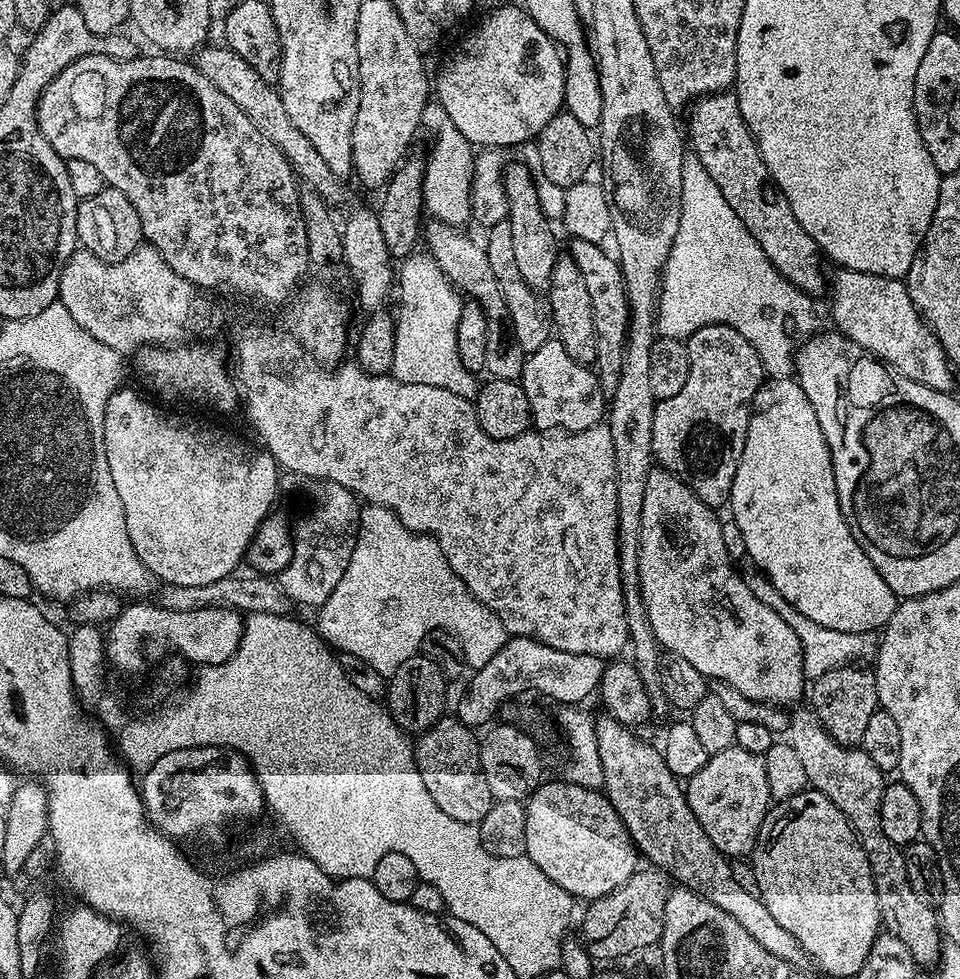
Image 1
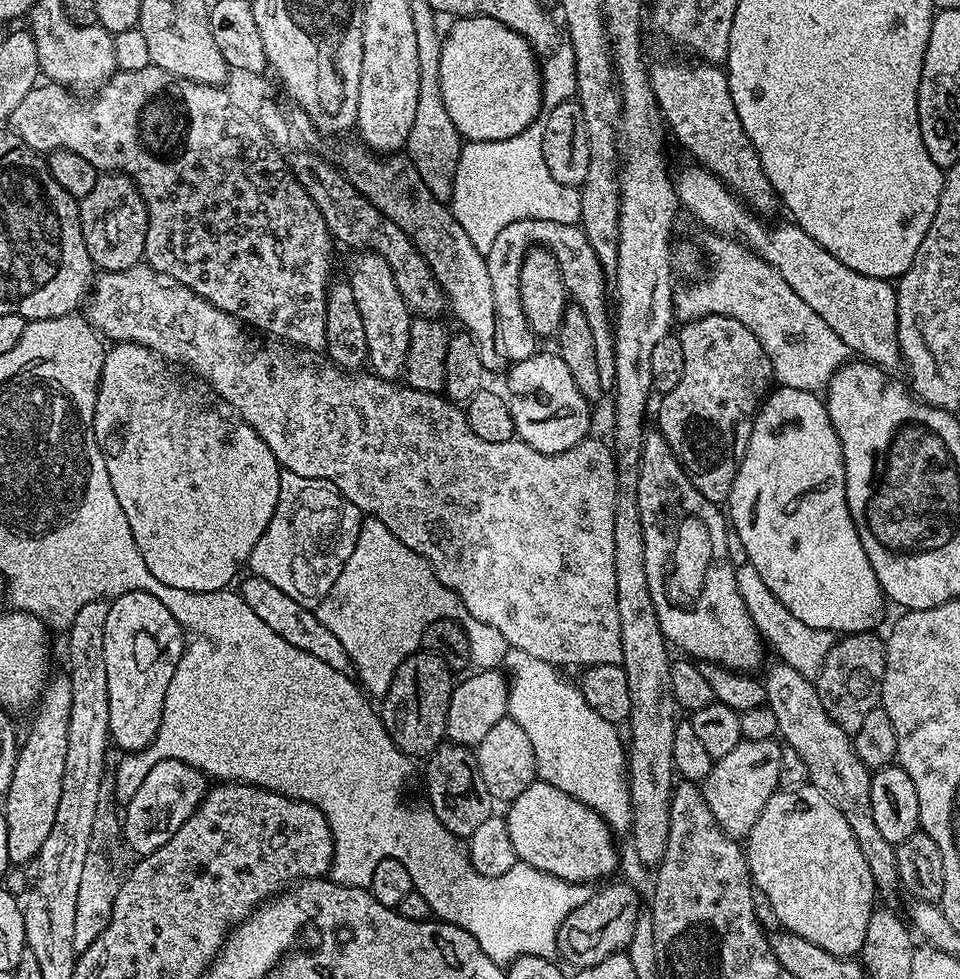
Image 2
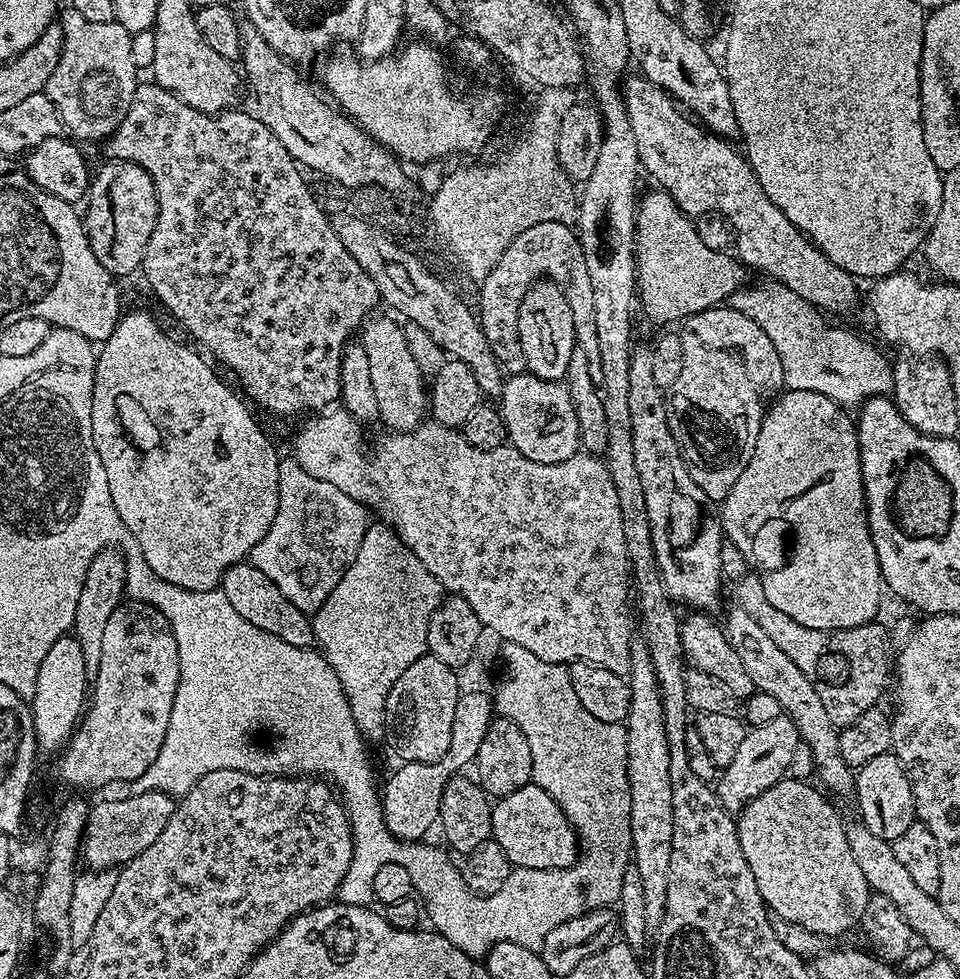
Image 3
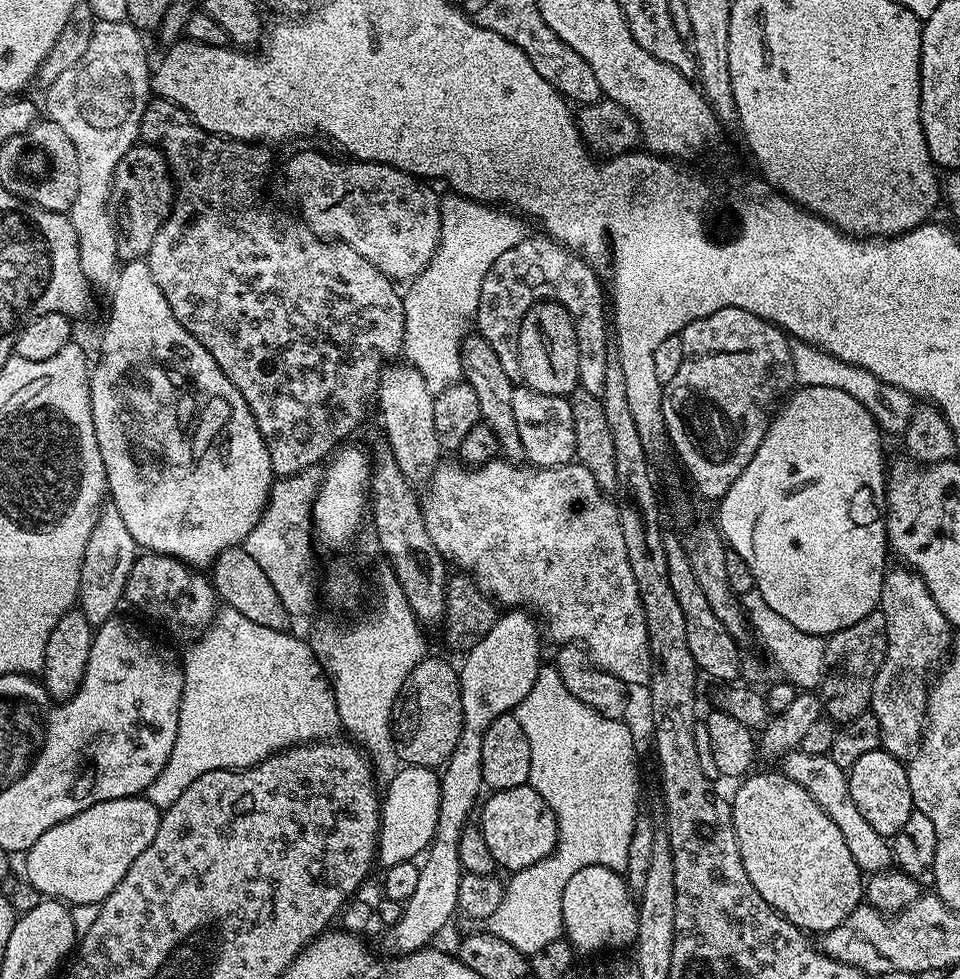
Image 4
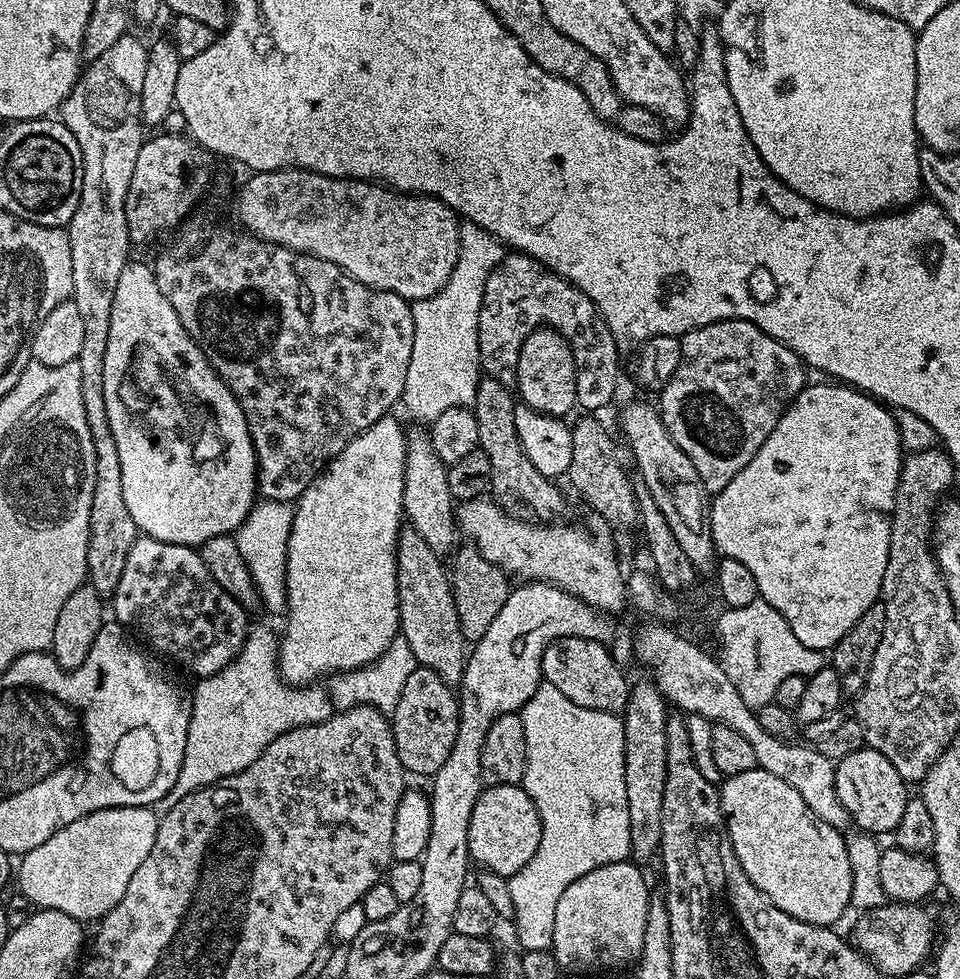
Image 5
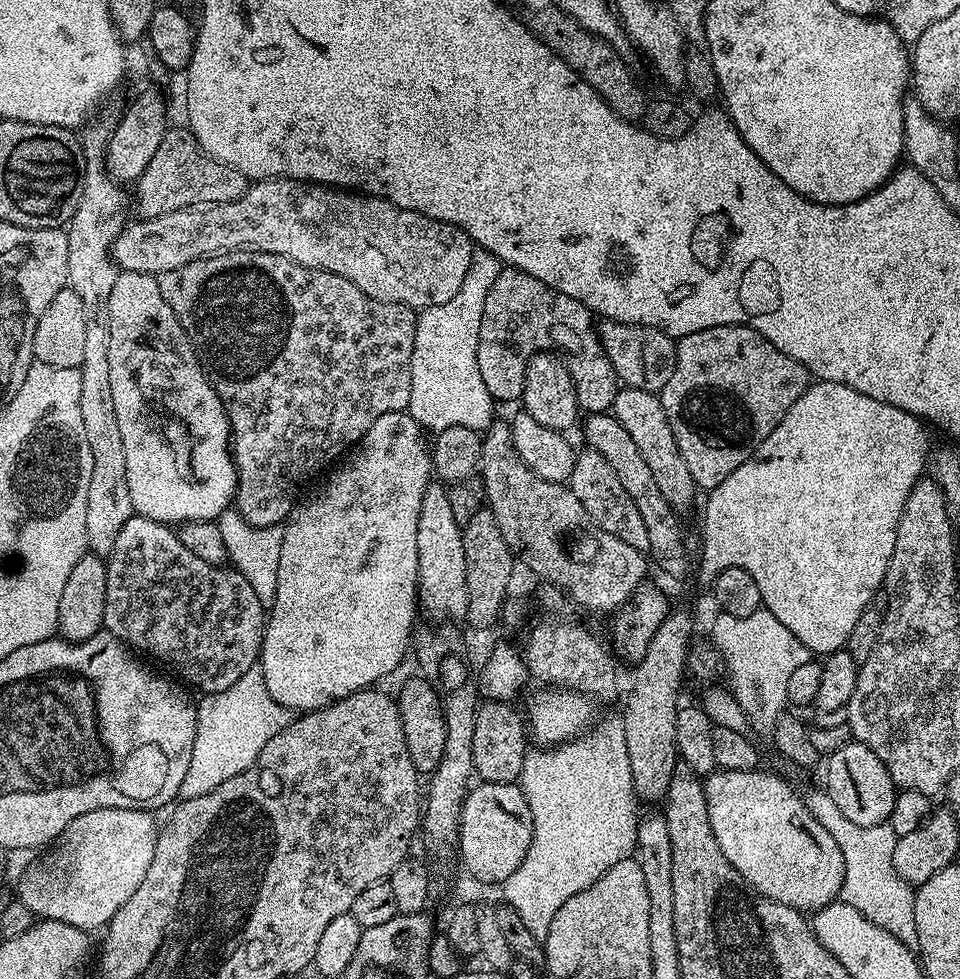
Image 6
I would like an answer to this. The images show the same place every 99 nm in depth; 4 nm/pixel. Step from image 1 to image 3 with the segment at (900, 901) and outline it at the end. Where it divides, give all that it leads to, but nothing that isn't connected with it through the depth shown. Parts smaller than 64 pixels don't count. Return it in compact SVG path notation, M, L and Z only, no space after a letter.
M733 603L731 607L728 617L722 620L722 627L730 646L738 650L738 659L750 674L750 682L754 682L756 691L771 694L778 701L778 706L782 706L784 715L789 716L798 726L801 741L810 746L810 754L814 754L816 759L815 775L820 776L819 783L829 793L837 792L840 796L851 797L856 786L854 770L843 761L842 754L839 753L840 733L822 706L816 680L802 674L802 670L790 662L788 655L771 640L770 634L766 634L766 630L762 630L762 626L758 626L758 622L754 622L754 618L750 618L750 614L742 610L740 604Z

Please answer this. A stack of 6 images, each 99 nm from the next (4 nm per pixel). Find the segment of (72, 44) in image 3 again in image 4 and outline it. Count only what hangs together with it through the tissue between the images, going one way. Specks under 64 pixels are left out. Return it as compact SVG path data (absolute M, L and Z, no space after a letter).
M100 22L93 27L90 46L83 60L77 67L58 74L53 84L47 85L44 96L44 108L47 119L52 120L74 142L74 154L78 154L78 198L74 198L74 206L70 219L74 226L74 234L78 234L78 256L82 262L82 272L86 274L88 283L93 286L116 283L116 273L122 261L118 254L116 241L116 222L110 211L112 198L112 179L118 162L140 140L140 123L142 114L150 103L150 67L148 68L148 52L144 49L141 29L127 22Z

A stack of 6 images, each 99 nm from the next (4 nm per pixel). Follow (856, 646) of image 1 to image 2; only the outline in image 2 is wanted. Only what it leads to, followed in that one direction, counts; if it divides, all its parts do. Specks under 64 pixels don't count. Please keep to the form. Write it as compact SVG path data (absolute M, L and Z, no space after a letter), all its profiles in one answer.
M755 563L739 565L736 568L736 581L738 594L742 594L742 602L746 602L746 610L750 610L750 616L754 618L754 624L767 645L776 650L780 655L777 657L783 663L794 666L794 670L798 670L798 674L802 674L807 680L815 681L820 675L820 667L824 665L826 654L830 654L832 645L838 639L837 633L806 626L806 622L794 618L794 614L790 614L790 610L786 610L786 606L782 606L782 602L774 598L765 573Z

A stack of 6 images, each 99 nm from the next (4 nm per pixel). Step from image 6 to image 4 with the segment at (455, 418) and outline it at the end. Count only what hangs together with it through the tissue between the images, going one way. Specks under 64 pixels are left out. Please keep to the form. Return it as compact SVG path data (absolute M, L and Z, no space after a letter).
M455 194L445 195L440 202L440 245L436 247L434 258L430 258L430 262L426 266L426 270L422 275L417 276L415 280L407 285L406 291L403 293L404 297L404 347L402 349L402 356L407 363L411 364L412 368L422 376L422 382L426 382L428 389L432 393L446 390L452 384L461 383L464 371L462 370L462 346L464 340L470 335L470 329L474 324L474 317L478 310L478 298L482 294L482 282L486 278L486 274L490 270L490 266L494 266L494 262L498 262L498 258L502 258L502 254L506 254L506 250L514 250L514 246L518 246L518 242L522 242L526 235L524 229L525 221L519 215L513 214L511 211L505 210L500 206L493 206L490 204L481 204L478 200L468 200L465 196L458 196Z

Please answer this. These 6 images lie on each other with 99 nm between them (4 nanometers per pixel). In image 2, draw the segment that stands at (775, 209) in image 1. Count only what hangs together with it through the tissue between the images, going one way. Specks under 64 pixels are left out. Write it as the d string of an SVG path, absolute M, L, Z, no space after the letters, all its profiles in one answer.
M680 60L651 61L648 77L656 105L660 107L660 115L667 131L692 155L691 159L708 172L713 172L719 180L733 192L753 213L768 218L778 208L778 194L772 188L770 178L762 170L762 162L746 134L742 130L742 118L738 118L738 110L734 110L734 98L730 98L728 74L723 67L707 62L683 64Z

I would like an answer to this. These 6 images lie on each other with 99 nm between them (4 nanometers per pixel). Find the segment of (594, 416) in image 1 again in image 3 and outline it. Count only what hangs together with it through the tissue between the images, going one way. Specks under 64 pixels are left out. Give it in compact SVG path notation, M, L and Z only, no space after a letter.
M527 370L509 375L498 397L500 417L508 431L507 443L530 462L557 464L581 451L578 418L567 387L559 380L543 380Z

